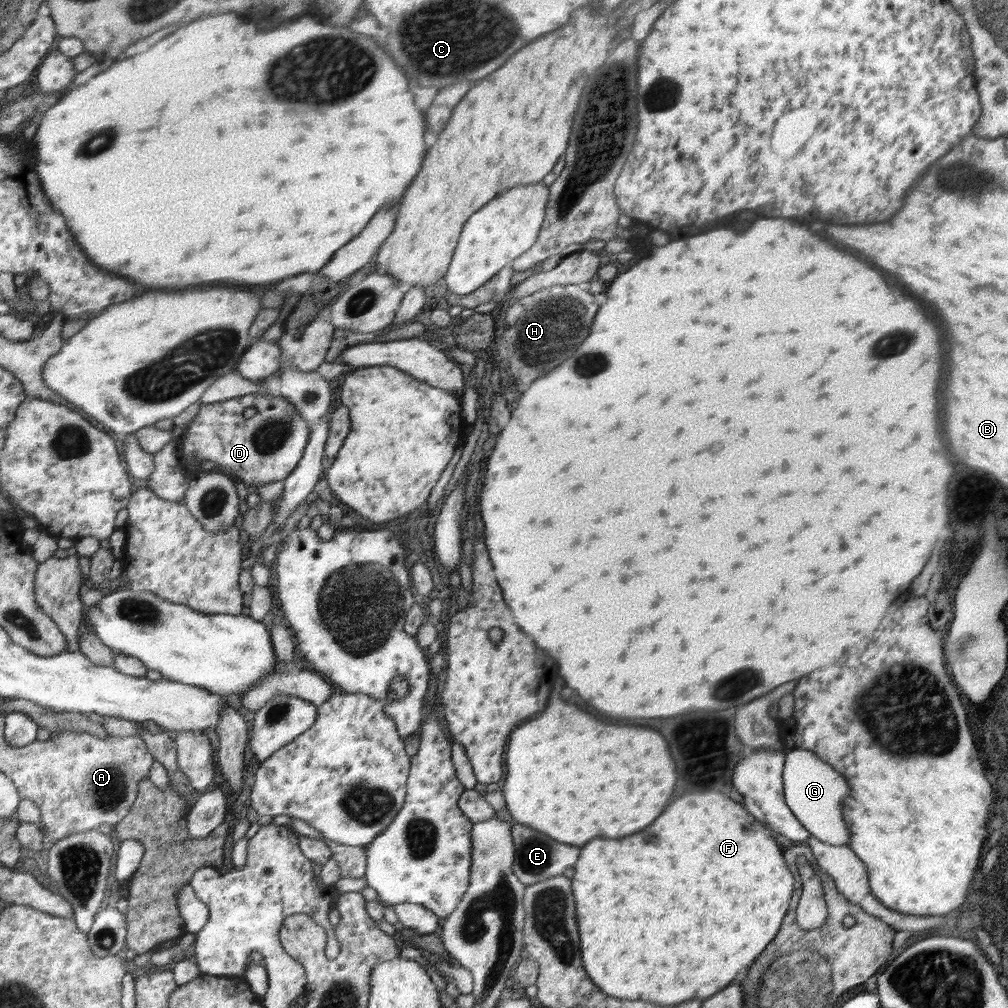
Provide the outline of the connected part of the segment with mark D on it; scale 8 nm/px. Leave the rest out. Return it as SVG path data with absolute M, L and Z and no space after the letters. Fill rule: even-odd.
M246 394L212 404L203 404L198 414L190 421L187 430L177 442L180 448L180 459L187 470L194 473L200 471L202 461L216 464L213 470L222 472L224 476L236 476L247 488L284 480L290 472L294 472L308 442L308 426L295 406L282 396L272 394ZM246 408L254 408L256 413L251 418L243 416Z

